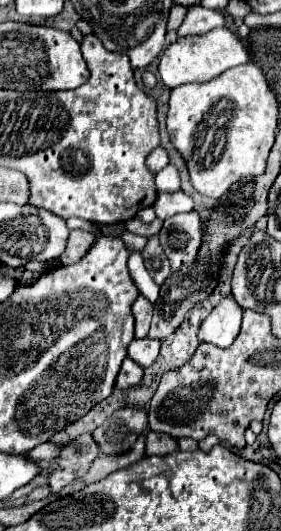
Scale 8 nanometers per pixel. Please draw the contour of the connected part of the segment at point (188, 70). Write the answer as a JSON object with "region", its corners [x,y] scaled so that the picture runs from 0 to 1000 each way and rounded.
{"region":[[[779,51],[758,55],[730,66],[694,66],[694,70],[637,70],[623,81],[609,81],[566,111],[566,141],[580,149],[580,156],[616,168],[630,160],[651,156],[730,156],[751,153],[765,145],[779,145],[794,134],[865,122],[886,115],[886,100],[865,89],[865,81],[851,77],[851,70],[808,55],[808,51]]]}

